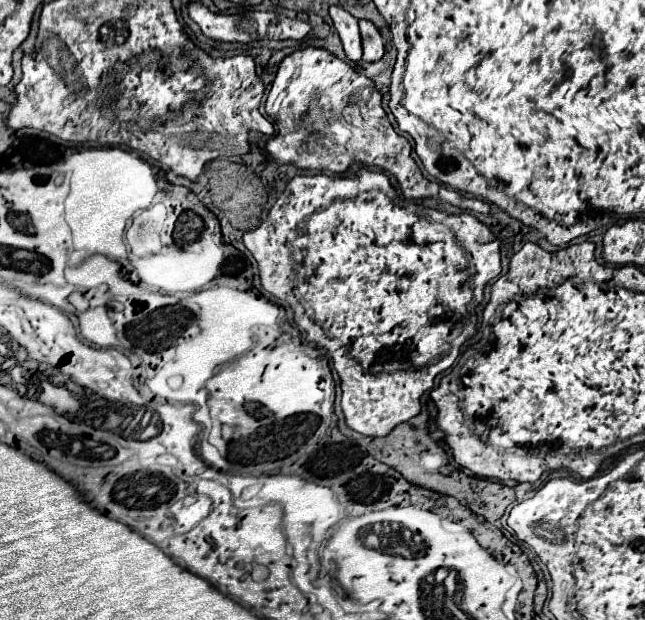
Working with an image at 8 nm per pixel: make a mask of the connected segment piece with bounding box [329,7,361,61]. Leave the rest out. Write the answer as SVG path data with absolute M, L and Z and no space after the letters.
M331 7L329 15L331 15L333 25L343 41L347 57L351 61L361 61L361 37L359 37L357 19L351 13L347 13L343 7Z

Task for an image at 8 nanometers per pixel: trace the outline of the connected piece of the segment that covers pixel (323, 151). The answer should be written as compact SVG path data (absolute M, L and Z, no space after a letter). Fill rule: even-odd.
M305 47L285 57L279 65L265 109L269 117L275 117L277 125L277 135L269 139L265 147L265 157L271 163L293 163L301 169L325 169L337 175L347 171L353 161L359 161L359 165L375 165L377 169L393 173L407 199L443 197L447 193L447 201L457 207L483 215L491 211L487 201L465 201L457 191L425 179L411 157L409 141L389 123L375 83L325 49ZM285 117L295 117L295 123L293 119L287 123Z

